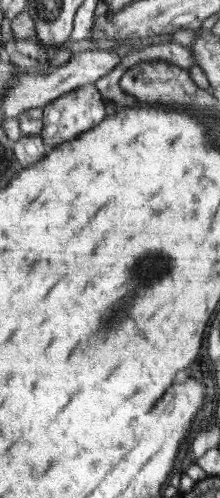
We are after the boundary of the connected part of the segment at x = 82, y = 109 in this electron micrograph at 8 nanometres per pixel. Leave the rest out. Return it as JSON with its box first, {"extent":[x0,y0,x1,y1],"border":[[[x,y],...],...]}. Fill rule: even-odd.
{"extent":[39,84,106,149],"border":[[[88,84],[69,91],[68,94],[56,98],[43,107],[42,120],[44,124],[39,135],[48,149],[52,149],[54,146],[60,146],[61,143],[77,138],[78,135],[85,131],[92,130],[105,117],[106,107],[104,107],[104,101],[102,101],[98,89],[96,89],[95,84]]]}

